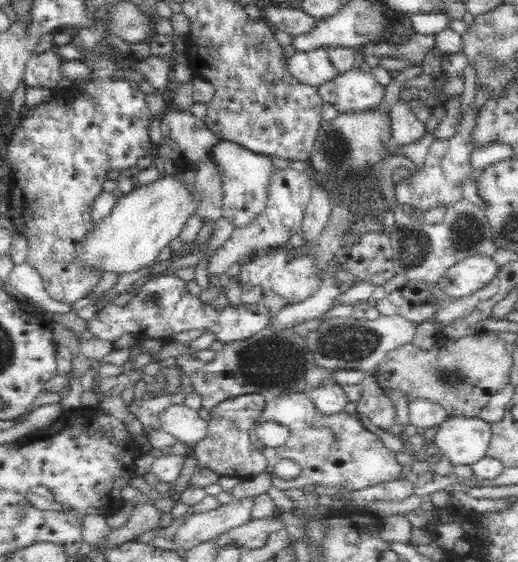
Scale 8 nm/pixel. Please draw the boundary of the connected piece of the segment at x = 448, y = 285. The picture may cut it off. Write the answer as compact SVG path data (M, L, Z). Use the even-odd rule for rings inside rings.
M469 255L455 263L438 281L437 286L450 299L458 299L485 287L499 272L489 255Z

